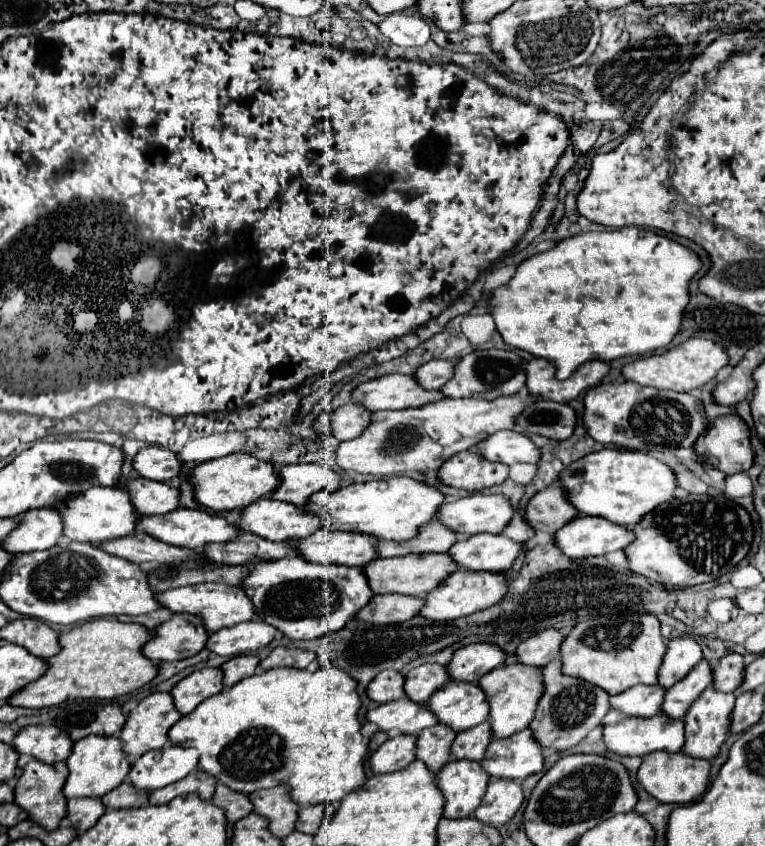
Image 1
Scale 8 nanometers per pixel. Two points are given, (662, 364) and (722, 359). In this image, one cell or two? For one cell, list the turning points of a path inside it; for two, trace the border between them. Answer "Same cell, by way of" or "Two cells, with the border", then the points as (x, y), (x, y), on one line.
Same cell, by way of (685, 363)

